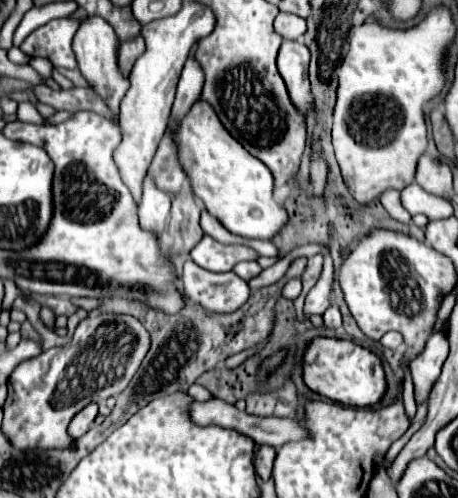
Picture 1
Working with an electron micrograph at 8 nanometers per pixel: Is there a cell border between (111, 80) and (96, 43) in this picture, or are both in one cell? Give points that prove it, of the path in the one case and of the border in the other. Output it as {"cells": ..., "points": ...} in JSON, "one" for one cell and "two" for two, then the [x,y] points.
{"cells":"one","points":[[107,59]]}

